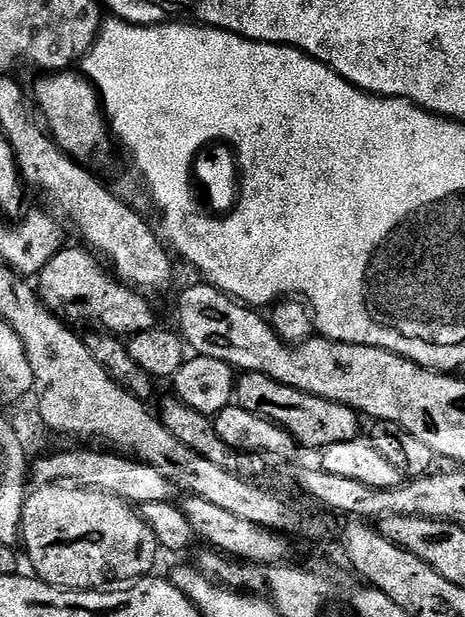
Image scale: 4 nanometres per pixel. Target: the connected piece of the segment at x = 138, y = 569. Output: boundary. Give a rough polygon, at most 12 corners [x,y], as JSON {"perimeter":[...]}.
{"perimeter":[[71,484],[24,499],[31,573],[60,590],[151,575],[131,502]]}

